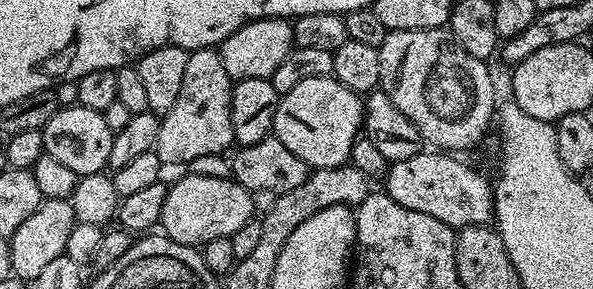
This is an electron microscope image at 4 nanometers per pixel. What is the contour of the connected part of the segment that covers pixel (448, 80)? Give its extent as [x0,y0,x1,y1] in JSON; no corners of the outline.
[378,28,495,154]

